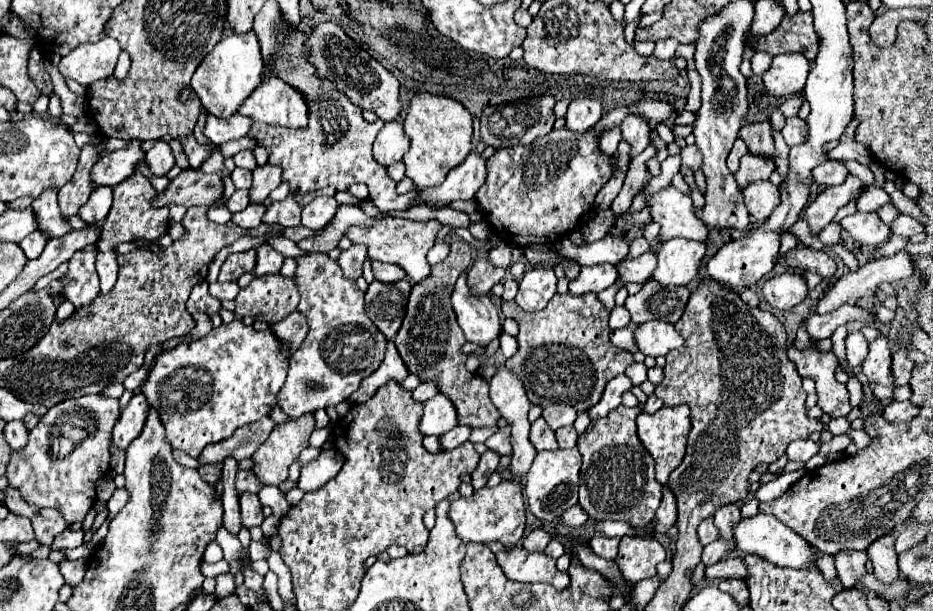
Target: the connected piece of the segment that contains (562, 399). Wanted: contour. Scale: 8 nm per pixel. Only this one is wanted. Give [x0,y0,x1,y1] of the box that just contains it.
[501,293,633,411]

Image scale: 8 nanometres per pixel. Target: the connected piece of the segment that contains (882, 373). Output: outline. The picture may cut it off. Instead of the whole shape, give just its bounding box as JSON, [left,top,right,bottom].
[861,335,895,387]

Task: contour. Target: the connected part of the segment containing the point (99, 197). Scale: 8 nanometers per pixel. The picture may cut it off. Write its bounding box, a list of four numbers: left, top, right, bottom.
[79,187,113,223]

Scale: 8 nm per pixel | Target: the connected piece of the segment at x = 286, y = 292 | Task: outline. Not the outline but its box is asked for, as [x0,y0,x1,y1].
[235,275,299,325]

